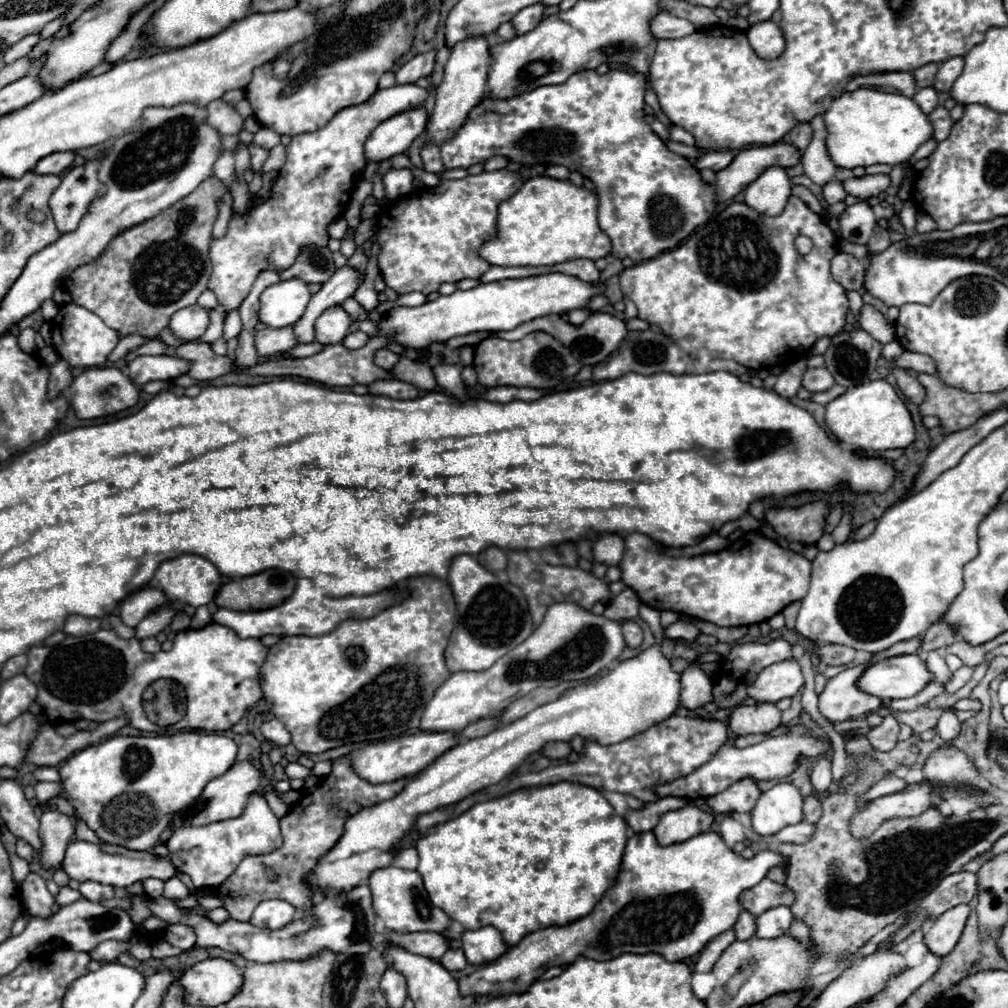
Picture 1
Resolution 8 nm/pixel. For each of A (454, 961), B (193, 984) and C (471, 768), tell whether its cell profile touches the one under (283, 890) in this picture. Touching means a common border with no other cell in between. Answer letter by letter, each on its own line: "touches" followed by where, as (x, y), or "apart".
A: apart
B: apart
C: touches (343, 833)

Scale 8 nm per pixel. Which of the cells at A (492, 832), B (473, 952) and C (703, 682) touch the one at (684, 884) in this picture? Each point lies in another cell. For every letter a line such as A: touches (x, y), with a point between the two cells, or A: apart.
A: touches (592, 908)
B: touches (492, 960)
C: apart

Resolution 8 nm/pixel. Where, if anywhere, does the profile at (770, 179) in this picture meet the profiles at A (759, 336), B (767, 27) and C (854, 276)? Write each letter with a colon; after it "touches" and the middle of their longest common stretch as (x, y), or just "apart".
A: touches (761, 213)
B: apart
C: apart

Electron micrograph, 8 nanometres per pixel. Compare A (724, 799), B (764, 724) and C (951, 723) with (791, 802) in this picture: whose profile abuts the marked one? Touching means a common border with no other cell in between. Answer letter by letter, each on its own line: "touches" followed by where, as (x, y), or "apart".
A: touches (756, 802)
B: apart
C: apart

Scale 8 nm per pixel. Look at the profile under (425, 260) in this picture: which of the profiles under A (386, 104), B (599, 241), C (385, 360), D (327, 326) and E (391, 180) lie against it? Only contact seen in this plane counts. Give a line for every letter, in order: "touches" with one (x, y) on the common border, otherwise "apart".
A: apart
B: touches (496, 227)
C: apart
D: apart
E: touches (402, 196)

